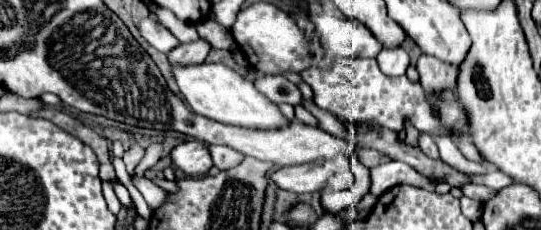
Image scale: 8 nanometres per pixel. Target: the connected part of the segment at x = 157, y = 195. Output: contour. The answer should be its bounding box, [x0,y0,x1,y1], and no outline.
[132,176,166,210]

